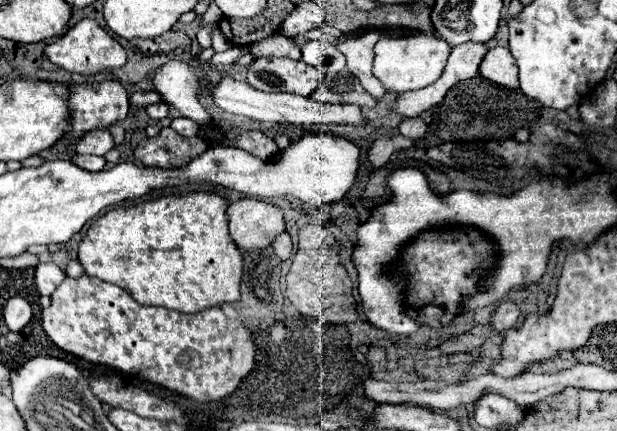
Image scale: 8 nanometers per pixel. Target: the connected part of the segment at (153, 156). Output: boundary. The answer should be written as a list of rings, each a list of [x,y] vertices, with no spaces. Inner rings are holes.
[[[164,126],[162,132],[154,138],[144,138],[136,150],[134,156],[144,166],[158,166],[158,168],[180,168],[186,166],[188,160],[202,154],[208,148],[208,144],[198,138],[184,138],[170,126]]]

